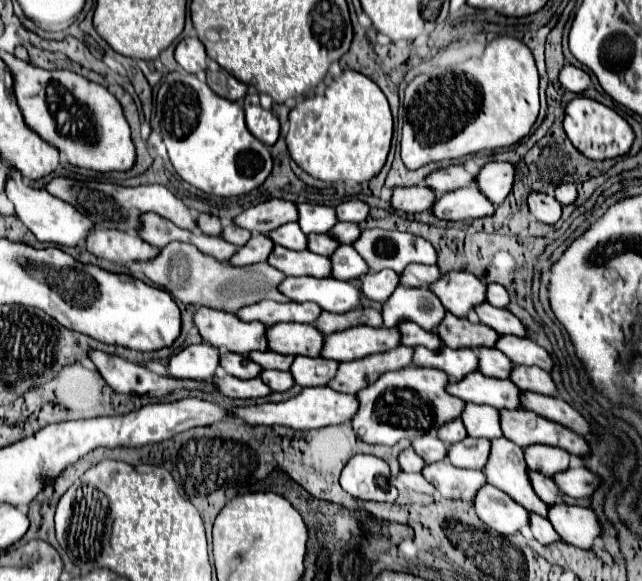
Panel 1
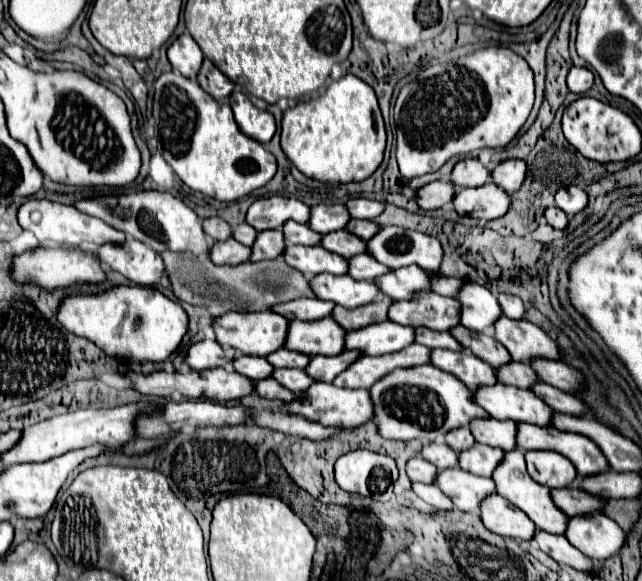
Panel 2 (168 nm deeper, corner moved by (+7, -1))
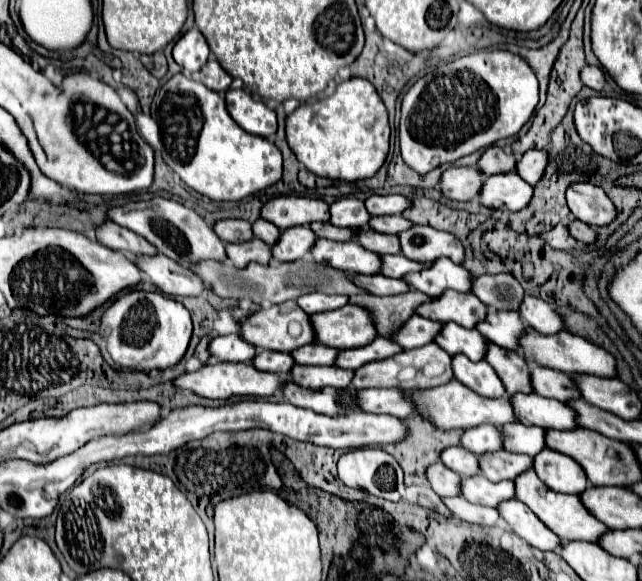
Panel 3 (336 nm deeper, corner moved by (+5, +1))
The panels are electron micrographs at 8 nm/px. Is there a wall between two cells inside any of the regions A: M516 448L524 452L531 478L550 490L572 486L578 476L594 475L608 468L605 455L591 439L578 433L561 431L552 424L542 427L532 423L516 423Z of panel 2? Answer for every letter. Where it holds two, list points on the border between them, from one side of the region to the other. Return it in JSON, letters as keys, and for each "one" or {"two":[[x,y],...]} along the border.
{"A":{"two":[[523,451],[528,449],[549,449],[560,452],[572,464],[578,475]]}}

